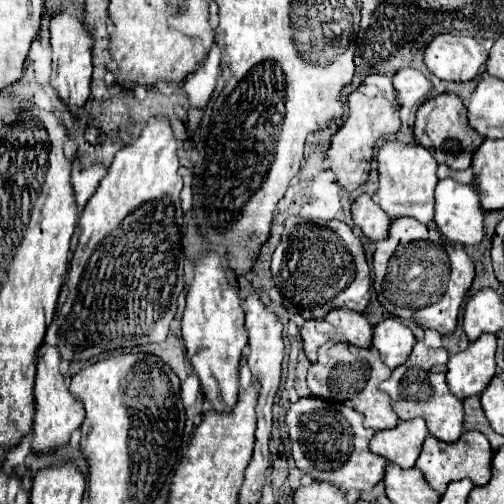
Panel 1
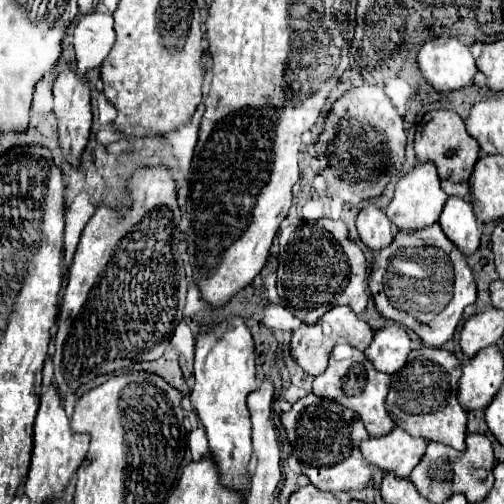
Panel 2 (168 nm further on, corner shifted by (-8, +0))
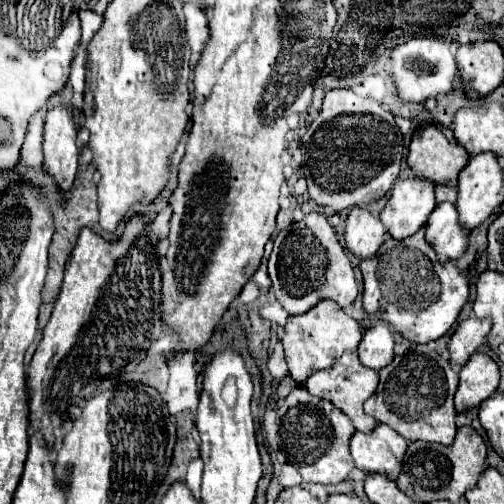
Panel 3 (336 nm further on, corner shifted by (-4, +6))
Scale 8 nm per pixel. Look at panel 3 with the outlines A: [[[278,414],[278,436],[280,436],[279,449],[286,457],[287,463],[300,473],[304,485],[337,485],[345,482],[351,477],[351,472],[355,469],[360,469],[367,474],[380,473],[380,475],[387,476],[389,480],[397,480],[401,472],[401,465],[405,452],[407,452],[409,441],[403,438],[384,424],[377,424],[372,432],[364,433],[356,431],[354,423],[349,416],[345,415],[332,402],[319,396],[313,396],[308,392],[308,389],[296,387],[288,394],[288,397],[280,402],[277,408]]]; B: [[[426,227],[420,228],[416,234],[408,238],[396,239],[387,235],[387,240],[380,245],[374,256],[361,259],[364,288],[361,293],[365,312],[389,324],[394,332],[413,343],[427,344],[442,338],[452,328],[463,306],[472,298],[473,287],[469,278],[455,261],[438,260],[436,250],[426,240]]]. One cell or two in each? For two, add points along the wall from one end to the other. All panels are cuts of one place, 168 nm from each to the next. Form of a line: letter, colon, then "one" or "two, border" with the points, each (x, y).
A: two, border (356, 431), (351, 436), (348, 446), (351, 460), (357, 468)
B: one

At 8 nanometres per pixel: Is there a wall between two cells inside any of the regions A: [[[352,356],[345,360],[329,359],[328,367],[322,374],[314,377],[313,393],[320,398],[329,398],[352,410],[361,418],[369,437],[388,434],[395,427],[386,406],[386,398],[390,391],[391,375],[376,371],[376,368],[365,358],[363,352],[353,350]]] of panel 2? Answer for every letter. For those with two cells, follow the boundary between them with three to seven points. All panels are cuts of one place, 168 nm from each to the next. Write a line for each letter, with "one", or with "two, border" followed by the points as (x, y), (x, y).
A: one

